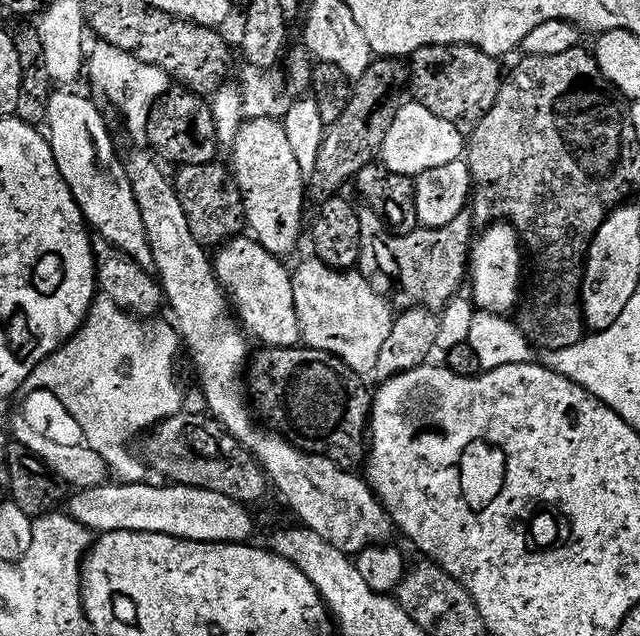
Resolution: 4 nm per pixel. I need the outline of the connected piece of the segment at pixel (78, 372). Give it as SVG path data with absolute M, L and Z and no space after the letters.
M96 299L79 333L58 348L49 359L41 362L41 366L33 370L26 383L30 391L51 391L61 400L83 429L86 447L100 454L110 475L125 484L144 483L149 474L146 463L140 457L137 459L133 456L131 440L137 439L139 435L140 439L160 420L178 416L185 408L183 392L175 377L175 355L179 348L181 352L181 337L170 323L159 324L155 328L155 341L151 341L143 324L142 319L124 312L112 300Z

